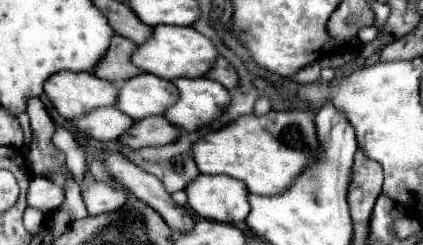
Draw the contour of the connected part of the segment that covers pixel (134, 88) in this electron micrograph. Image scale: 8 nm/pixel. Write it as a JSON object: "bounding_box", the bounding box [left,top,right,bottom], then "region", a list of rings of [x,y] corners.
{"bounding_box":[114,74,176,120],"region":[[[138,74],[122,82],[114,106],[126,116],[138,120],[162,114],[174,104],[176,96],[176,88],[168,80],[152,74]]]}

